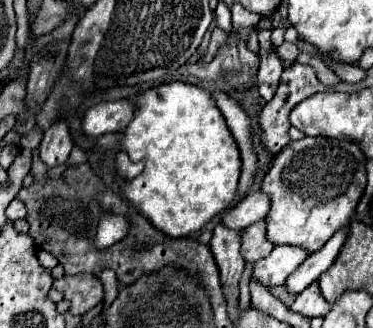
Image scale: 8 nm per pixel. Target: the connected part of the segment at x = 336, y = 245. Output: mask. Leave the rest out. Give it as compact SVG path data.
M345 229L337 231L337 233L333 235L333 239L323 245L323 249L311 253L311 255L287 277L287 281L285 281L287 291L293 293L293 295L299 295L305 287L309 287L311 283L315 283L315 281L319 279L319 275L321 275L323 271L327 271L327 269L331 267L331 263L335 261L337 253L341 251L341 247L343 247L343 243L345 243L345 235L347 235Z

